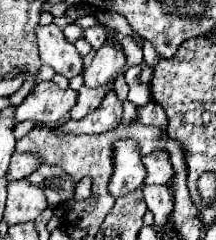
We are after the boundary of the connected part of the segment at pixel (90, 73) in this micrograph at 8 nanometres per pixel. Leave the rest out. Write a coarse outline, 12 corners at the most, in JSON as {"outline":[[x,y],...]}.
{"outline":[[107,42],[81,72],[87,88],[105,86],[125,66],[125,52]]}

